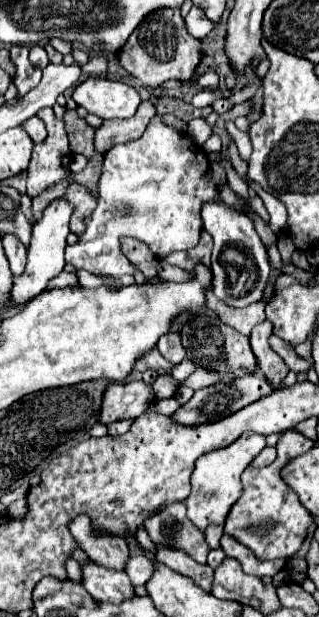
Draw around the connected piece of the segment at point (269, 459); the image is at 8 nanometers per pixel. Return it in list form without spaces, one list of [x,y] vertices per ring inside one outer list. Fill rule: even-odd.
[[[265,447],[265,449],[255,457],[253,465],[255,465],[255,467],[265,467],[265,465],[271,465],[275,459],[277,459],[275,447]]]

